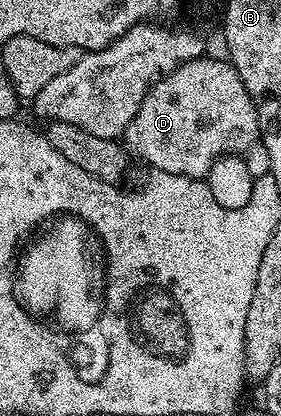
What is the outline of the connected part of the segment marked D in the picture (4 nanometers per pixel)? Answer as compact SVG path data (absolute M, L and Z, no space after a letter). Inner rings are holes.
M203 56L201 58L193 58L191 62L184 63L180 68L176 68L171 74L165 74L160 81L154 83L154 87L149 90L144 96L144 100L140 104L140 112L136 112L136 116L132 116L132 124L128 124L126 133L124 135L124 146L131 155L139 154L144 161L147 162L147 167L163 170L169 174L176 176L184 176L185 178L196 178L199 180L205 179L209 174L212 164L217 158L221 158L227 154L241 155L242 150L246 150L250 145L259 141L258 137L258 113L254 107L254 100L248 88L244 86L244 80L240 80L240 76L236 72L236 68L231 66L229 61L218 58L210 58L211 56Z

